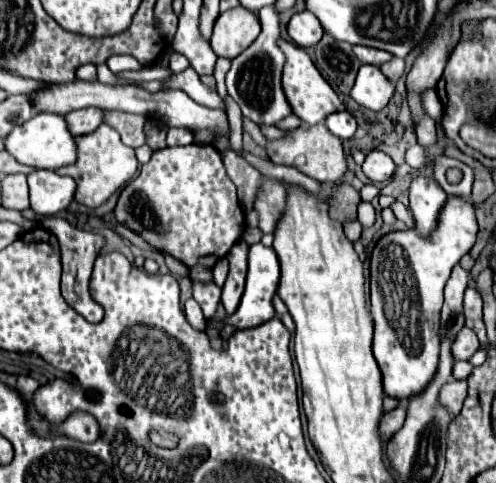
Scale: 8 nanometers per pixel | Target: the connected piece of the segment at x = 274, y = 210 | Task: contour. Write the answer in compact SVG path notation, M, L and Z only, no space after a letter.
M264 178L262 192L256 200L256 210L260 214L260 230L264 234L272 234L276 230L276 224L282 214L278 210L284 210L284 200L286 200L286 192L282 182Z

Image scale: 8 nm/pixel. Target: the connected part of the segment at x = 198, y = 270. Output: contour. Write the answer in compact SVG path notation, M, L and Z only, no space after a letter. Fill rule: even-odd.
M202 266L190 268L190 278L196 280L196 282L202 282L202 284L208 284L208 282L214 280L214 278L212 278L212 272L210 272L208 268L202 268Z

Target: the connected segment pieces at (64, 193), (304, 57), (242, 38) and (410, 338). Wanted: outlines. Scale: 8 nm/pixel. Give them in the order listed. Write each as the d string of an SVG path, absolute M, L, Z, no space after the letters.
M34 170L28 174L30 208L42 216L52 216L68 208L76 182L70 176L58 176L52 170Z
M282 38L278 42L278 46L284 50L284 56L286 56L286 64L284 64L284 72L282 72L282 90L284 90L284 96L288 98L288 104L292 106L292 114L296 114L306 124L318 124L318 122L324 122L324 118L328 114L344 110L344 104L340 102L338 94L316 70L314 62L310 60L310 56L306 54L304 48L300 48L292 42L286 42Z
M238 6L222 12L214 24L210 46L216 56L232 60L240 50L246 50L260 34L260 22L254 12Z
M448 196L444 210L440 212L440 222L436 230L424 238L414 230L392 232L380 238L372 252L370 262L370 304L374 318L374 358L382 372L382 388L388 396L394 396L398 402L406 402L412 394L420 394L428 382L432 382L436 374L436 366L440 362L440 310L442 310L442 290L446 280L450 278L452 268L460 262L464 254L476 242L478 222L474 216L474 206L460 196Z

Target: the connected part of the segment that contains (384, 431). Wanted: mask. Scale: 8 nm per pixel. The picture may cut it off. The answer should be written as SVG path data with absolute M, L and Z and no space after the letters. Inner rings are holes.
M400 404L398 408L390 410L390 412L384 412L382 418L380 418L380 436L382 436L382 442L388 442L404 424L406 420L406 406Z

